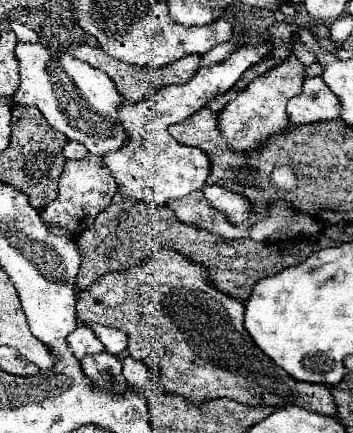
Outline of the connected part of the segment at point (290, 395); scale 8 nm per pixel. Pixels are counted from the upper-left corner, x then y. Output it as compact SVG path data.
M193 264L193 268L197 266L197 276L195 276L195 270L187 272L179 272L179 270L155 270L155 268L149 268L149 270L125 270L125 272L109 272L105 274L97 284L93 284L91 288L87 288L85 292L79 292L77 296L77 318L79 322L97 322L97 324L105 324L105 326L113 326L117 330L123 330L127 334L127 342L129 342L129 354L141 362L145 362L149 368L157 368L161 372L161 388L169 394L177 394L177 396L185 396L187 400L191 402L203 402L203 400L211 400L211 398L231 398L235 402L241 402L241 404L247 404L247 406L303 406L311 412L319 412L319 414L327 414L327 416L335 416L337 414L337 408L335 408L335 400L329 392L327 386L323 384L309 384L309 382L299 382L295 378L291 378L283 368L279 368L277 364L273 364L273 360L269 360L269 356L265 356L259 346L251 340L251 336L247 334L247 330L243 328L244 320L244 304L241 304L239 300L229 300L229 296L217 292L209 280L205 278L205 268L201 270L201 264Z

